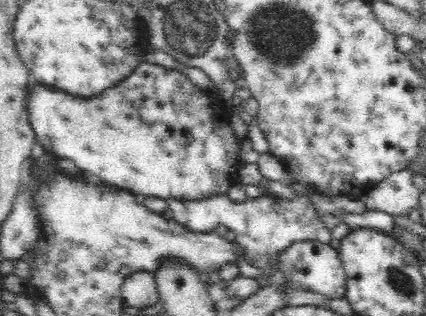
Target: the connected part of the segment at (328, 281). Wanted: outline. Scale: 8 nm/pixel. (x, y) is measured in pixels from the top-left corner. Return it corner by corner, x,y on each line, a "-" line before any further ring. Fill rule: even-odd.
315,239
294,242
282,256
280,276
289,277
295,284
329,298
342,298
346,293
346,272
338,250
331,243

